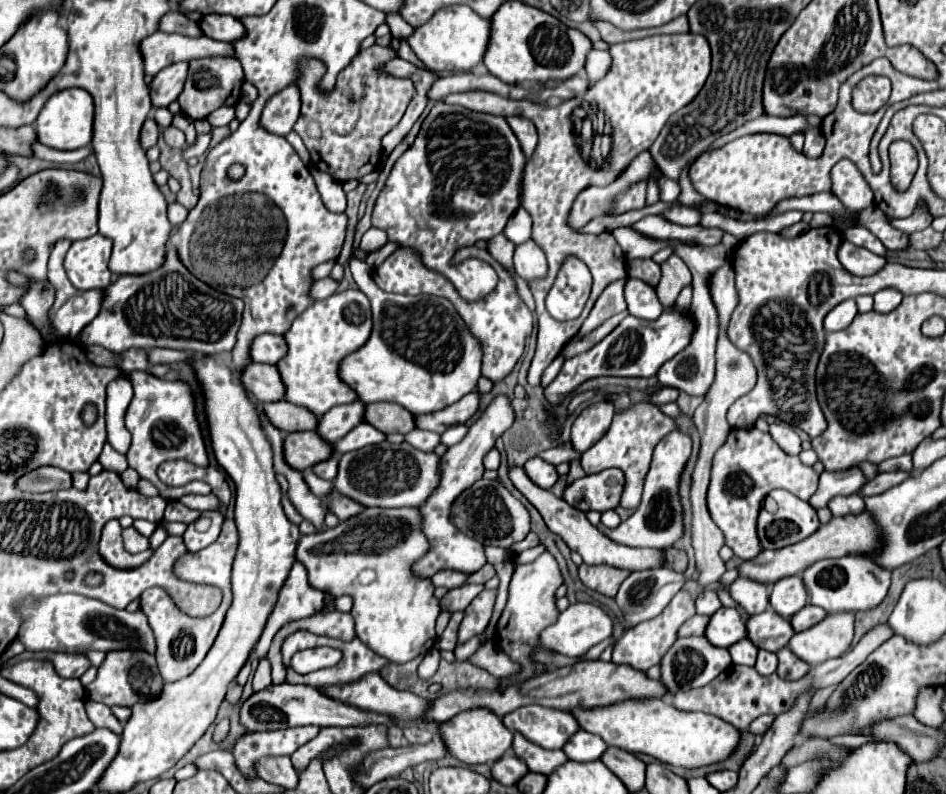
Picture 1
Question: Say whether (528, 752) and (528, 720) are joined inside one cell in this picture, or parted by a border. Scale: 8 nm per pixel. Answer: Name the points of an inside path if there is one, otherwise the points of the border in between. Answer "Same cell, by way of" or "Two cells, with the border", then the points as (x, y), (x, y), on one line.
Two cells, with the border (513, 732), (519, 731), (523, 733), (524, 737), (528, 738), (528, 741), (544, 749), (563, 750)

